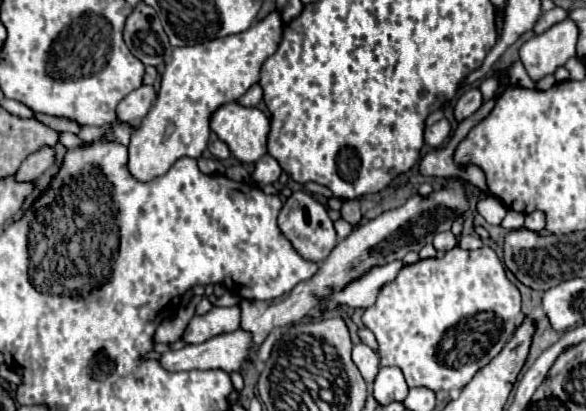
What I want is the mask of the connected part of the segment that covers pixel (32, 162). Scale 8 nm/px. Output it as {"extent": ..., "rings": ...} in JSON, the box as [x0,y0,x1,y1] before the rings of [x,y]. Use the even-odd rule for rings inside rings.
{"extent":[16,148,54,182],"rings":[[[54,148],[38,150],[36,154],[30,154],[22,166],[16,172],[16,182],[32,182],[36,180],[50,164],[54,164]]]}

